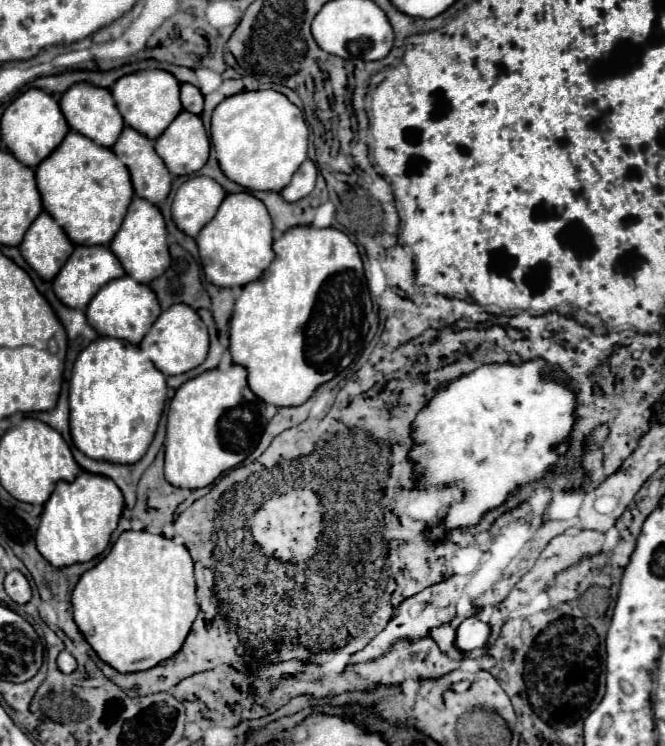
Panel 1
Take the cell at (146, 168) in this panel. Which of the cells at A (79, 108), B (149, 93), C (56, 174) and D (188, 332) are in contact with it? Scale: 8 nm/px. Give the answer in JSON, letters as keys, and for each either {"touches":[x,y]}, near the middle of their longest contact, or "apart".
{"A":{"touches":[117,137]},"B":{"touches":[140,132]},"C":{"touches":[126,168]},"D":"apart"}

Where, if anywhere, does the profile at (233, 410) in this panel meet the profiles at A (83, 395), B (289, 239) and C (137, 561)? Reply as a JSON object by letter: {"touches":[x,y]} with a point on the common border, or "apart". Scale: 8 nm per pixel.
{"A":{"touches":[166,403]},"B":{"touches":[247,380]},"C":"apart"}

